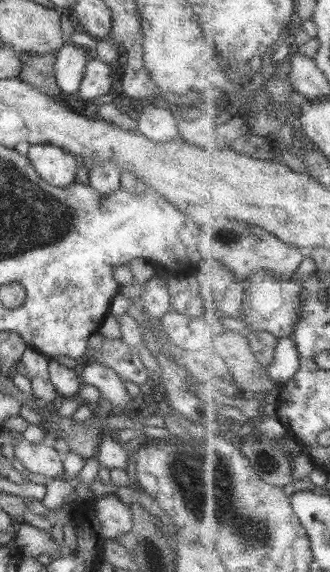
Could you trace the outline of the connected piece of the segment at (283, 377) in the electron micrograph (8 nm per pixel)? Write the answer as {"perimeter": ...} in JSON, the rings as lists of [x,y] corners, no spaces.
{"perimeter":[[[280,337],[274,360],[266,368],[273,382],[282,387],[289,383],[301,367],[301,358],[295,340],[291,337]]]}

